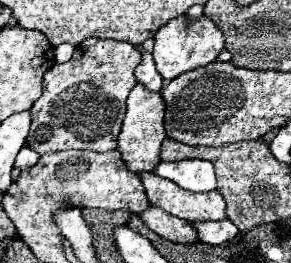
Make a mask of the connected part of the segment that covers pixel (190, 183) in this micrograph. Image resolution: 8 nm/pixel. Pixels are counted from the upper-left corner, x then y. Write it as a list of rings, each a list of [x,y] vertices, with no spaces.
[[[206,160],[160,162],[156,174],[168,176],[168,180],[192,192],[210,192],[217,187],[214,166]]]

